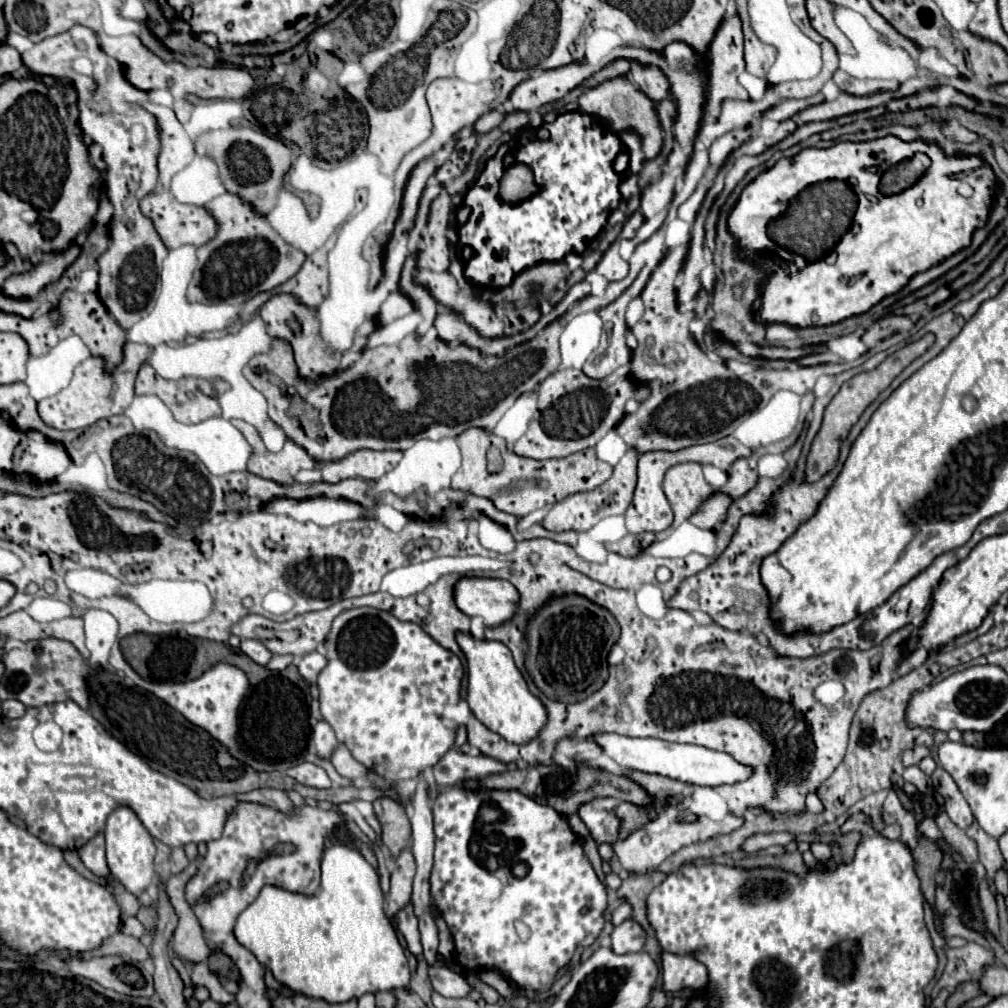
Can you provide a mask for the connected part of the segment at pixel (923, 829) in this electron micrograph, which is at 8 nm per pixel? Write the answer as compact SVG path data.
M926 817L920 823L918 823L917 833L923 834L931 841L937 841L942 839L941 831L935 822L935 819L932 817Z

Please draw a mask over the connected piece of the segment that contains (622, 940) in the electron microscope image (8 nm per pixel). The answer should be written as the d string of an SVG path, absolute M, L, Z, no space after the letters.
M627 918L623 924L619 924L611 934L611 950L615 954L633 954L639 952L645 944L645 932L643 928Z

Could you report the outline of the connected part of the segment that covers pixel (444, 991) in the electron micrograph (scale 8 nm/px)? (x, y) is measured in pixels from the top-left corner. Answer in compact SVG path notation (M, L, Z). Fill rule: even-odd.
M447 966L429 968L429 978L435 992L447 998L467 998L469 992L473 992L473 986L461 974L449 970Z

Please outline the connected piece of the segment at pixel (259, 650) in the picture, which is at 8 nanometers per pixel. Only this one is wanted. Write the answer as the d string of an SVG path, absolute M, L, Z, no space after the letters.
M241 640L241 652L247 654L259 666L267 666L267 662L271 660L271 652L259 640Z

